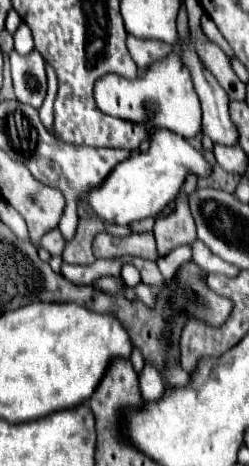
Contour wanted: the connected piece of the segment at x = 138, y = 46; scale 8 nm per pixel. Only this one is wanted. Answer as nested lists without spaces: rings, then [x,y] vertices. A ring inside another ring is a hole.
[[[127,36],[127,50],[129,50],[129,56],[133,58],[133,62],[137,64],[137,68],[145,70],[159,58],[165,58],[173,48],[169,44],[163,44],[157,40],[141,40],[141,38]]]

